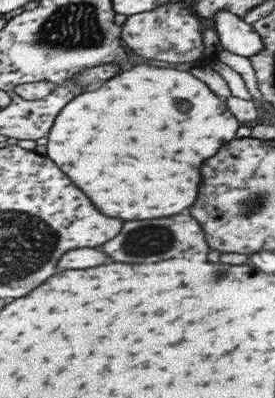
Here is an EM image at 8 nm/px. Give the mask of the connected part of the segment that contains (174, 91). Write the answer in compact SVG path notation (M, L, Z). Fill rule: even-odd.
M136 65L110 77L100 89L80 93L67 101L51 123L45 156L82 189L100 213L124 221L158 219L176 215L192 205L198 193L200 163L212 157L222 143L230 141L239 125L226 105L190 73Z

